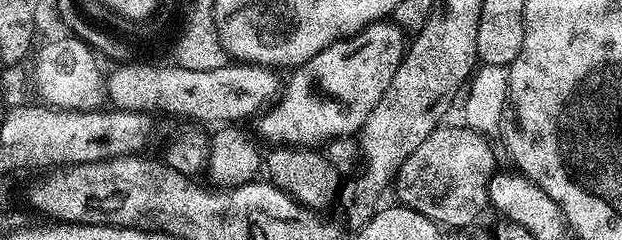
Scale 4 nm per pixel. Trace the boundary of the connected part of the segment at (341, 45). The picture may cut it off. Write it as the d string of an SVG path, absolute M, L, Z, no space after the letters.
M393 21L369 23L348 38L337 39L301 67L293 68L291 75L294 76L287 87L285 84L280 100L261 116L261 138L266 138L270 145L314 147L325 144L328 139L335 139L337 135L354 135L361 131L364 121L368 121L368 113L376 109L380 97L384 97L388 85L392 85L392 77L396 77L396 69L400 69L407 46L407 32Z

